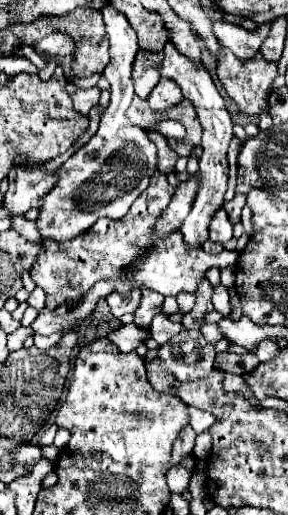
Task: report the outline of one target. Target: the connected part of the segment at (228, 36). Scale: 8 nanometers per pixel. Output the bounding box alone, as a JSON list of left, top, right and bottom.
[213,20,271,60]

